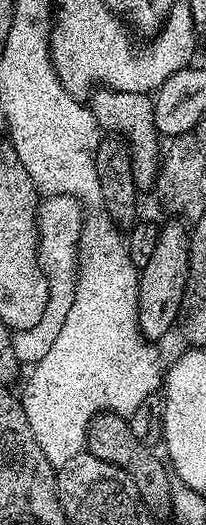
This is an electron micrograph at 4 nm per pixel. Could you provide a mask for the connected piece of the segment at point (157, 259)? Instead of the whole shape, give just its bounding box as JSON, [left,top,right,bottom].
[138,220,189,340]

